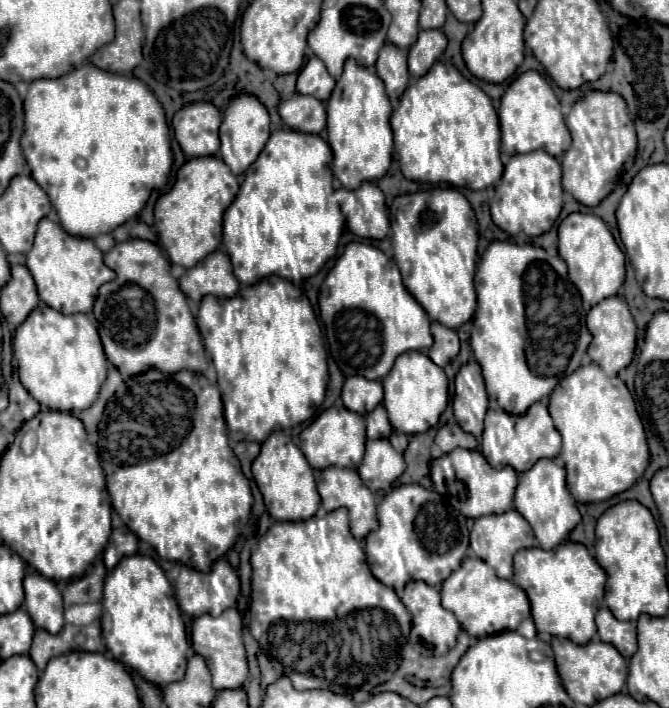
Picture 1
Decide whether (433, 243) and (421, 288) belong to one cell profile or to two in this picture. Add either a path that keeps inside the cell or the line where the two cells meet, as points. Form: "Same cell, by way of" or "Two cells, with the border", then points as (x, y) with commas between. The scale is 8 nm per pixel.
Same cell, by way of (420, 252)

